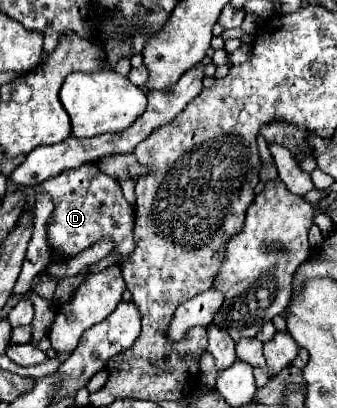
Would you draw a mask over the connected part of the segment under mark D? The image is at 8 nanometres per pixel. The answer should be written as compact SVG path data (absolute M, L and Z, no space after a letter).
M83 164L81 168L65 170L61 176L45 180L39 186L41 186L41 190L45 190L51 196L51 200L55 204L53 214L51 214L51 222L47 226L47 246L51 252L59 252L59 256L71 258L71 256L77 256L79 252L83 252L85 248L93 246L95 242L109 238L109 240L113 240L111 254L117 254L115 264L123 266L129 260L129 256L133 252L133 206L125 200L117 180L103 174L97 164Z

